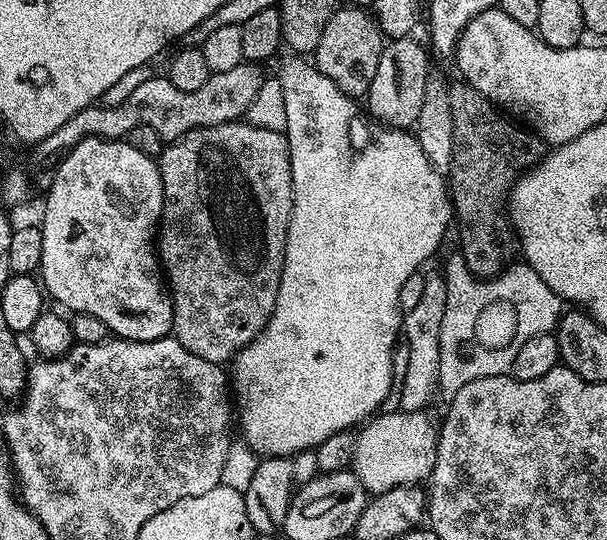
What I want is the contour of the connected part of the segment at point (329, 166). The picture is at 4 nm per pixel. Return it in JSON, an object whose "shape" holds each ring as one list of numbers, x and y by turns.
{"shape":[[289,56,285,63,281,66,281,71,276,75,279,84,283,84,283,101,287,107,287,124,285,125,284,135,289,142,289,155,291,156,291,184,293,185,293,211,291,212,291,220,289,221,289,231,287,232,287,240,285,241,285,263,283,264,283,272,281,273,281,283,279,284,279,296,275,300,275,308,273,314,269,318,269,322,259,332,259,336,255,340,251,340,251,344,247,344,236,358,231,363,231,390,235,395,235,414,239,419,239,430,245,433,243,442,250,449,256,451,261,456,294,456,304,450,316,450,319,444,323,444,323,440,327,440,327,436,335,436,335,432,343,432,344,430,353,430,360,427,366,420,374,417,382,409,381,406,385,402,385,397,389,394,389,389,393,386,393,345,399,342,399,335,402,333,402,315,403,311,399,304,399,288,403,288,403,284,407,281,407,276,418,273,422,269,421,265,436,252,441,246,441,241,445,238,445,233,449,230,449,221,452,223,455,218,455,211,449,193,449,187,446,179,443,177,442,171,436,170,429,161,427,156,423,156,423,148,419,148,416,137,408,129,405,128,383,128,382,123,374,120,364,109,359,107,358,99,349,98,342,94,341,90,332,82,327,80,327,76,323,76,323,72,317,70,316,65,312,61,306,60,301,56]]}

